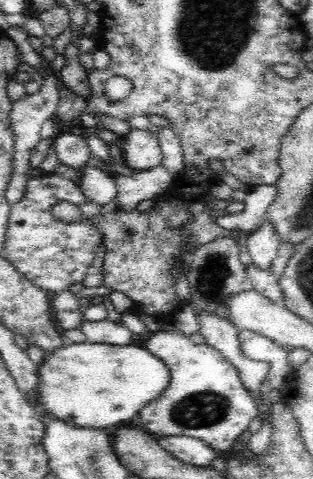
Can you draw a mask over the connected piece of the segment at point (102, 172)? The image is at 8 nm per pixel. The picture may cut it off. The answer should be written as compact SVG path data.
M82 167L79 185L86 199L101 207L108 204L113 198L117 198L117 184L113 173L105 168Z

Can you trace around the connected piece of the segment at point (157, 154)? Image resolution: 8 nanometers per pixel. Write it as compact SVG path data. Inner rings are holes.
M132 129L120 143L123 158L133 170L154 168L162 162L163 154L158 135L148 129Z

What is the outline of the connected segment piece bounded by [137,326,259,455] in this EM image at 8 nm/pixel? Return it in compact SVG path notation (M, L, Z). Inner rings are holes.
M172 326L152 334L146 348L168 367L170 384L158 399L142 407L137 414L144 430L159 438L196 438L223 455L229 453L239 435L248 430L250 421L259 416L257 400L242 384L238 369L213 346L194 344L189 336Z

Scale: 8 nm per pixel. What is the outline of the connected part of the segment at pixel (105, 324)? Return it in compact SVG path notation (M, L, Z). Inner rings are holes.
M106 318L101 322L85 321L79 328L86 336L88 343L124 346L131 342L132 331L128 331L124 322L117 324Z

